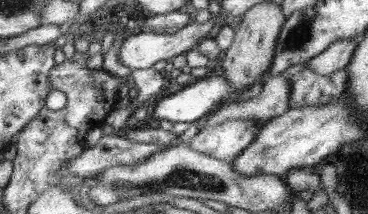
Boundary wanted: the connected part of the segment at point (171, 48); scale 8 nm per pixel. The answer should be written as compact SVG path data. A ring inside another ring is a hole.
M214 17L203 24L190 22L174 34L141 31L122 41L118 58L131 70L150 68L160 60L171 60L182 52L196 49L203 39L209 37L213 26Z

